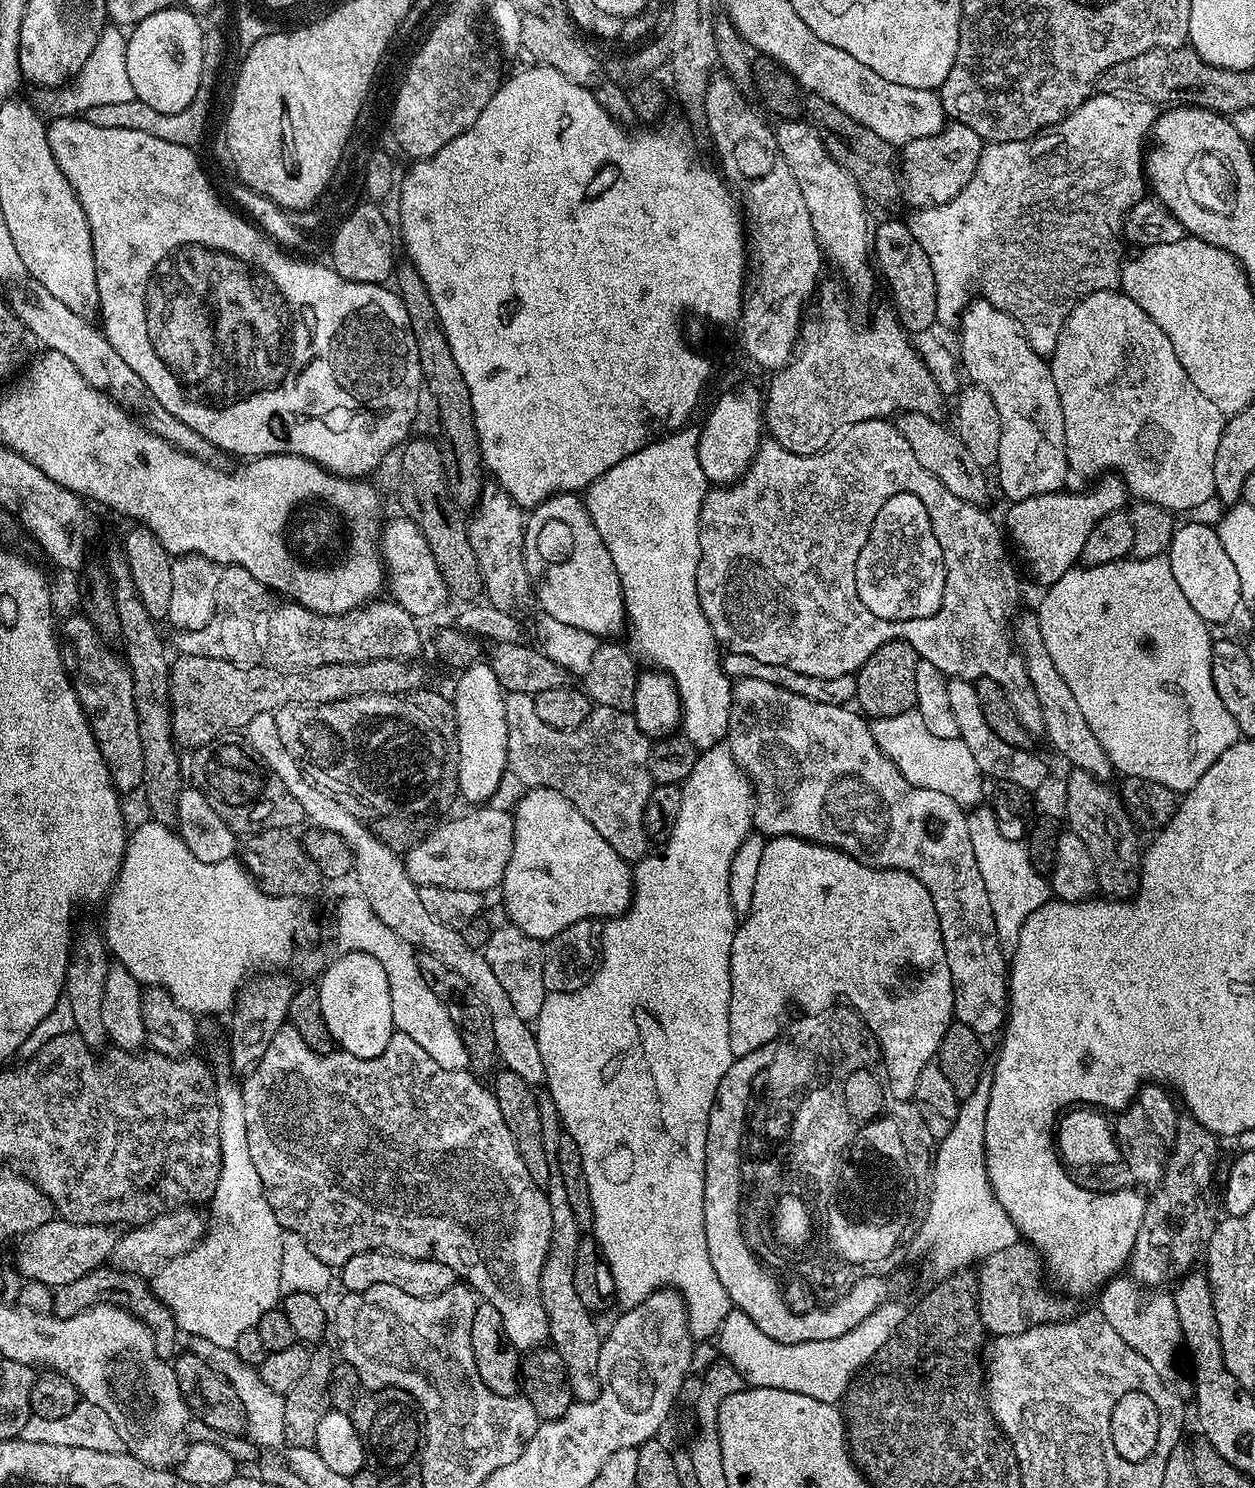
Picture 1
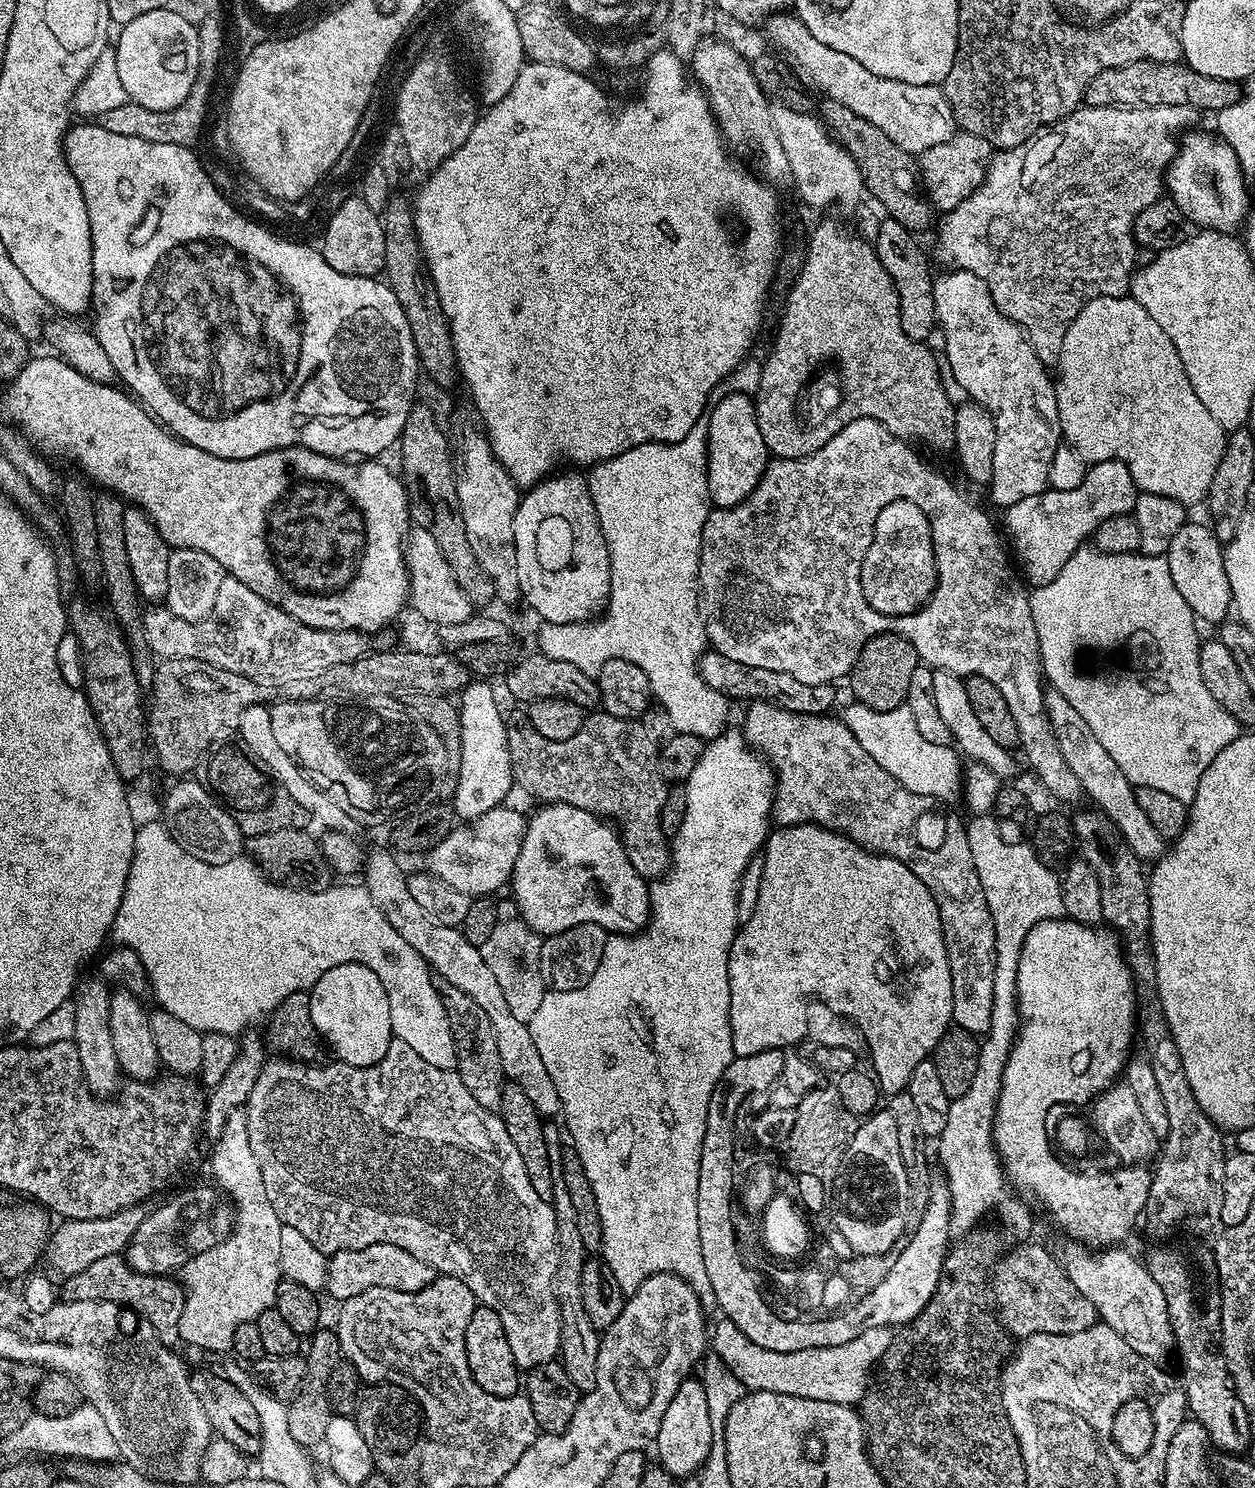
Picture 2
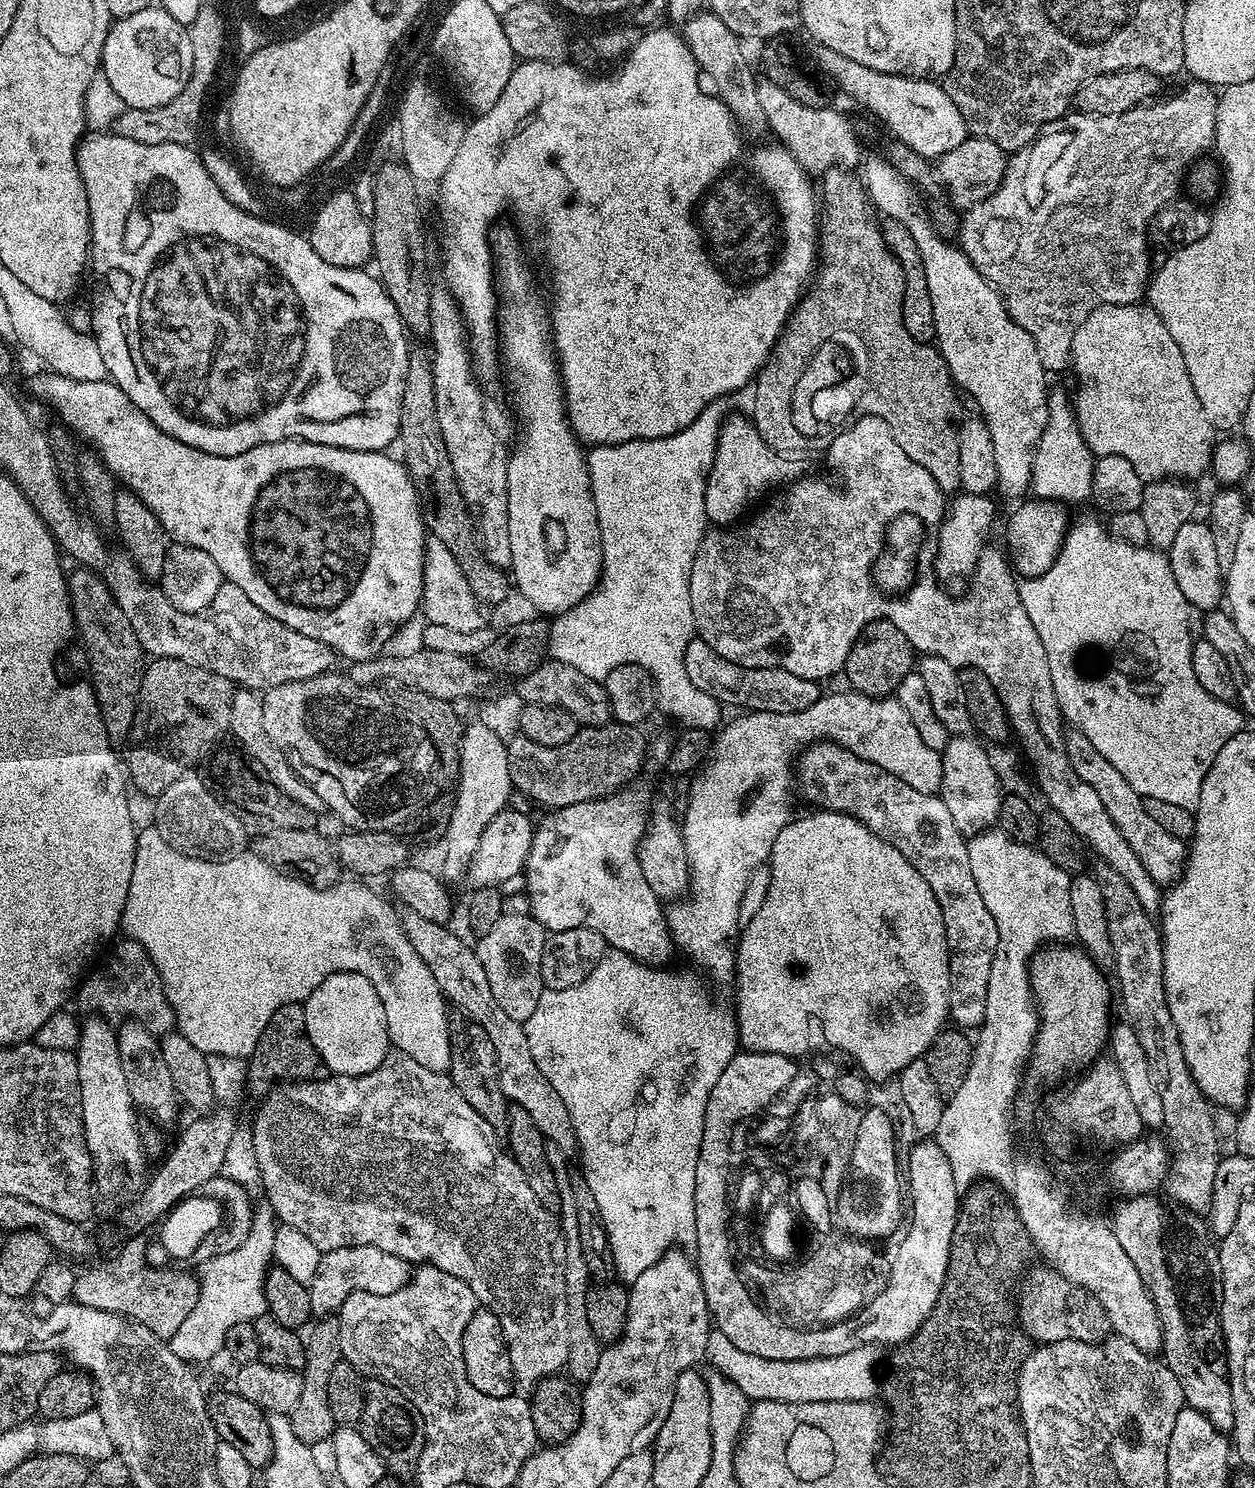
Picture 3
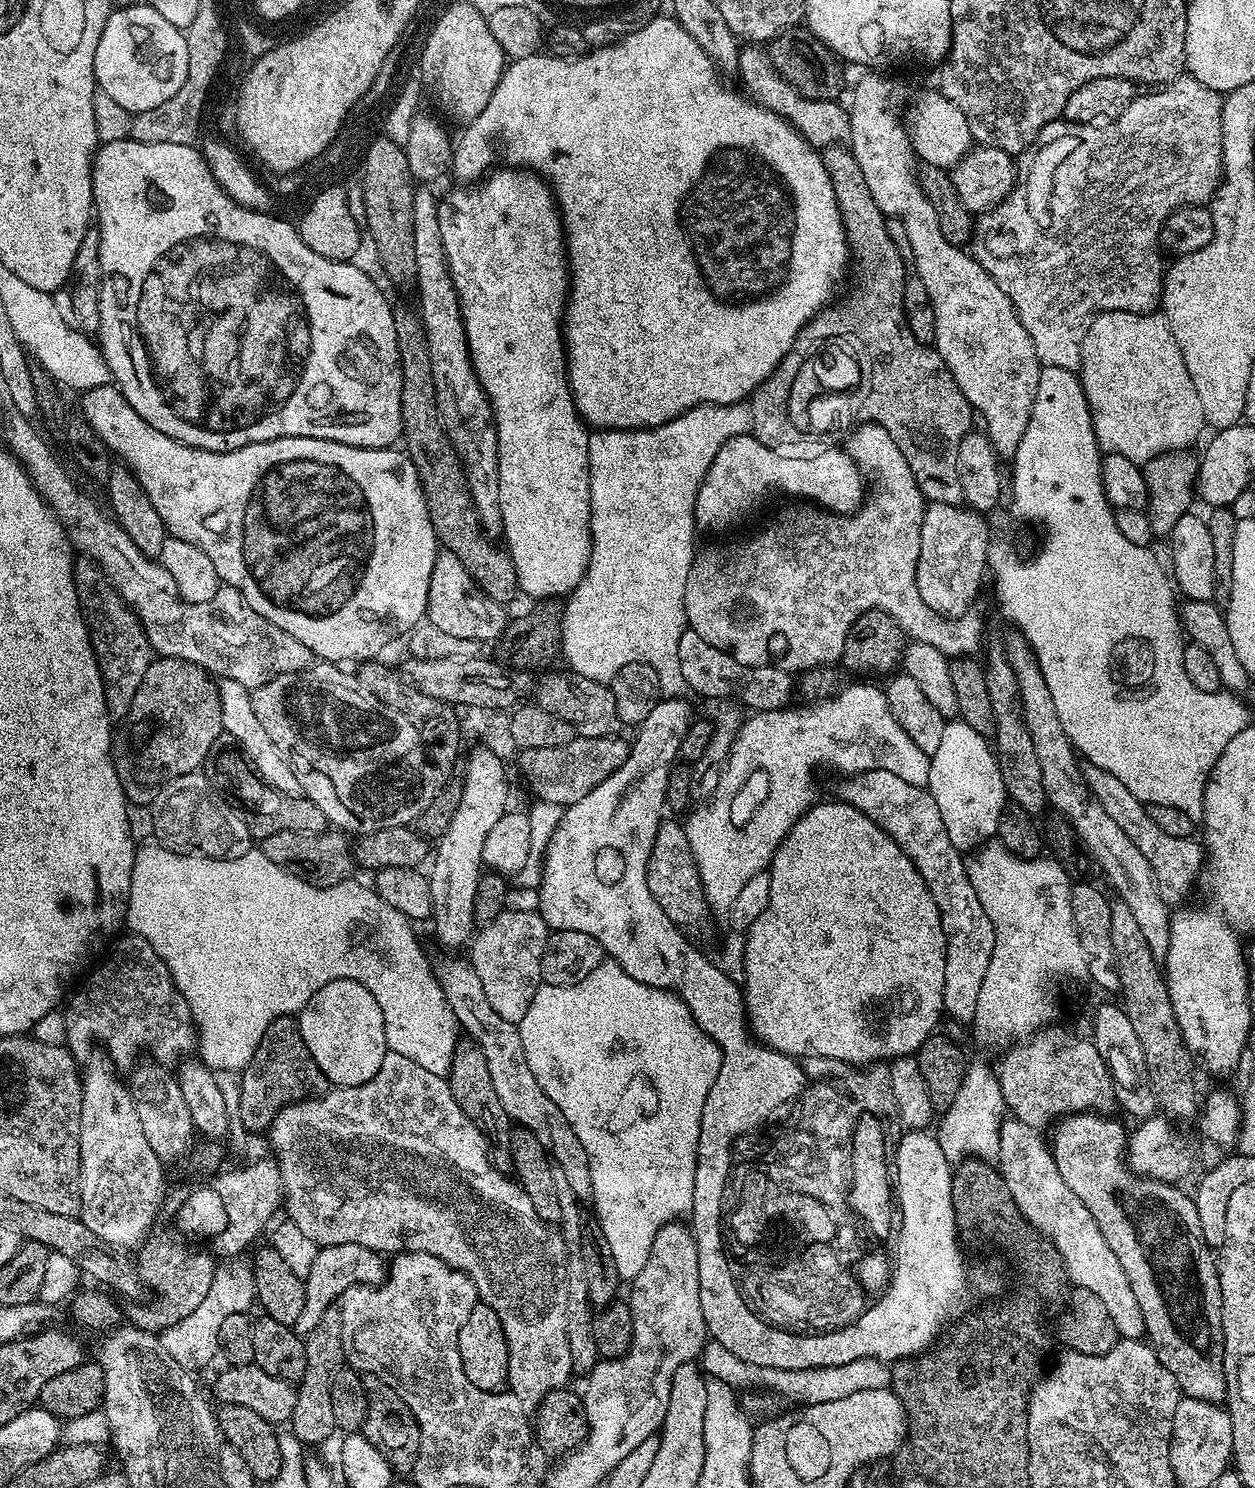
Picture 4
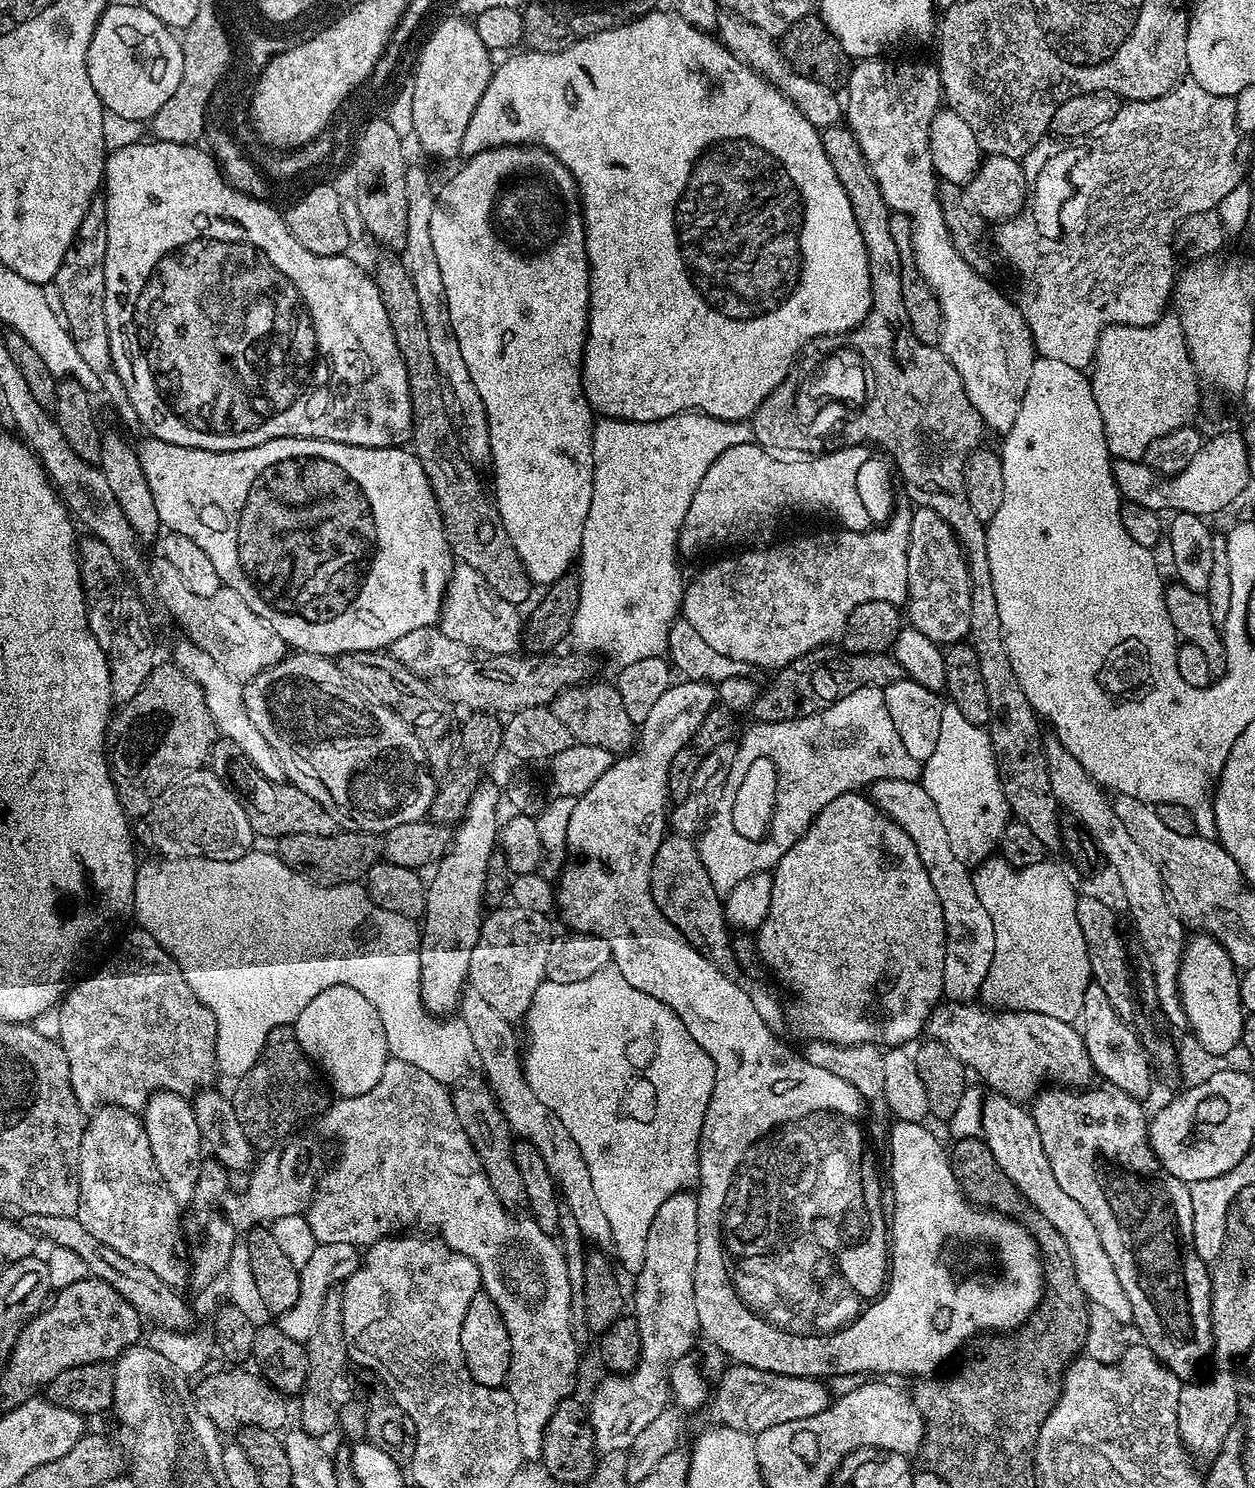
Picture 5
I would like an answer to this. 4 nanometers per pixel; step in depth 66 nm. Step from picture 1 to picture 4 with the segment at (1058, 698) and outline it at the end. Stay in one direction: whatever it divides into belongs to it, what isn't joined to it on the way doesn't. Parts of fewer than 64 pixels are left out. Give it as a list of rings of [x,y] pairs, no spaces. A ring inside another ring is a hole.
[[[1085,763],[1083,770],[1089,790],[1094,794],[1094,798],[1098,798],[1098,802],[1102,802],[1102,810],[1106,810],[1110,818],[1114,818],[1114,823],[1122,829],[1122,834],[1127,834],[1130,842],[1134,842],[1134,846],[1142,850],[1146,862],[1150,862],[1154,878],[1158,882],[1158,894],[1170,906],[1183,905],[1192,888],[1194,892],[1197,887],[1200,873],[1206,863],[1206,853],[1201,841],[1192,836],[1170,838],[1170,834],[1166,834],[1154,822],[1154,818],[1150,818],[1146,805],[1134,798],[1134,794],[1130,794],[1130,790],[1126,790],[1126,786],[1118,782],[1118,778],[1114,778],[1114,774],[1090,763]]]

